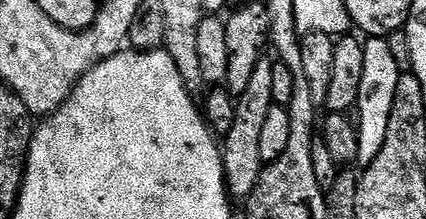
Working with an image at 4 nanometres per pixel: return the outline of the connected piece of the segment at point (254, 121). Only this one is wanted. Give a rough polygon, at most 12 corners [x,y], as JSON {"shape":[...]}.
{"shape":[[264,56],[222,137],[225,187],[239,202],[264,170],[261,129],[274,104]]}

